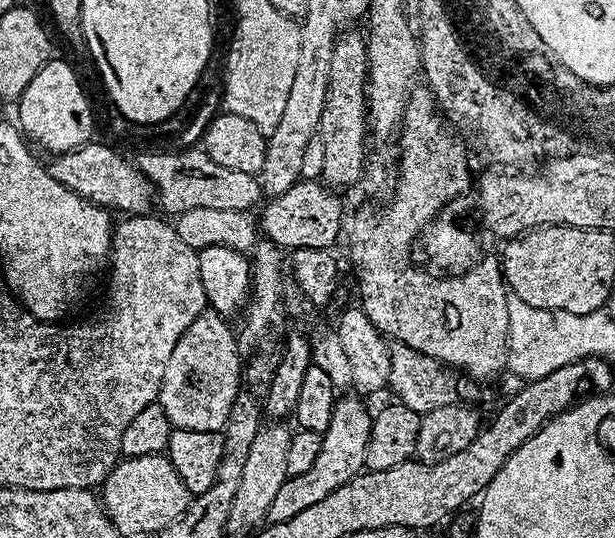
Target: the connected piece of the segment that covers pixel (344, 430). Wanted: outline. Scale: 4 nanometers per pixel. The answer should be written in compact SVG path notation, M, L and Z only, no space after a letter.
M350 396L339 397L334 403L332 424L328 424L325 434L322 435L320 456L316 456L312 468L308 468L308 472L303 474L287 477L280 492L276 492L276 500L272 500L272 508L268 508L266 513L270 522L292 520L296 512L304 512L304 508L312 508L312 504L320 504L320 500L324 500L328 492L336 492L336 488L348 484L348 480L363 473L372 414L371 411L366 411L366 406L360 399L346 397Z

